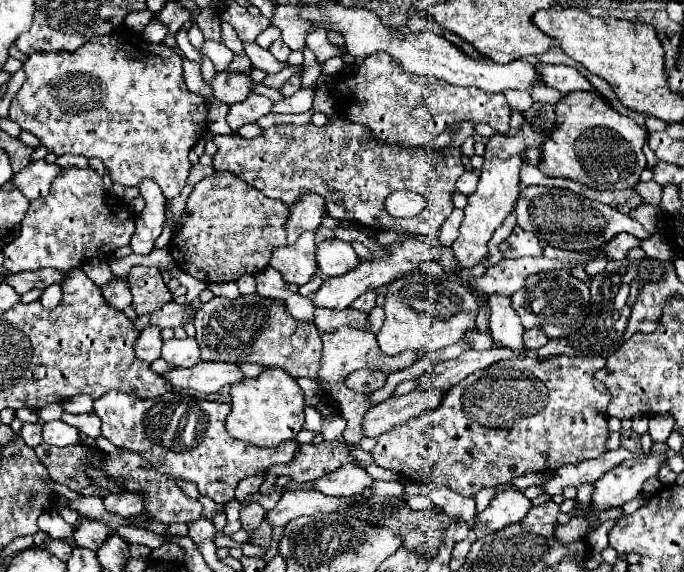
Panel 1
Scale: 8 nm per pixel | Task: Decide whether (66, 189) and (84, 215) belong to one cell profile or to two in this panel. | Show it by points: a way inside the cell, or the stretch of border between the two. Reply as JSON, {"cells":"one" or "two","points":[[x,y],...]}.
{"cells":"one","points":[[78,207]]}

